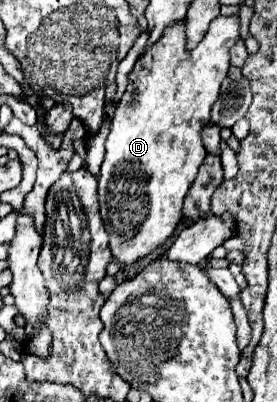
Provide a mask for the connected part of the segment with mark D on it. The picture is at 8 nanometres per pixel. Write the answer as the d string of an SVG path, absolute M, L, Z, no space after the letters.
M218 16L210 22L210 28L202 42L194 50L186 50L184 22L170 24L164 36L142 54L130 72L128 88L112 116L110 134L106 140L106 158L98 176L98 202L102 224L110 236L110 252L116 262L130 266L152 250L160 248L178 228L182 220L182 204L188 194L198 168L204 162L206 148L200 140L204 124L210 120L212 104L218 100L220 84L230 66L230 48L240 36L238 16Z

